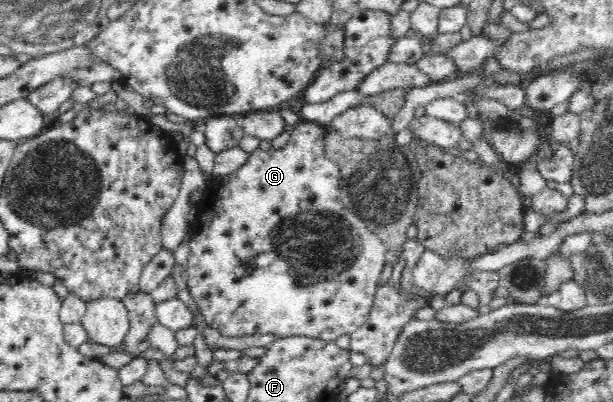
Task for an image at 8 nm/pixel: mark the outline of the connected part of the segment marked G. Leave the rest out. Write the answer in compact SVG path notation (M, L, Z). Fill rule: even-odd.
M301 120L291 131L288 143L280 149L269 148L264 151L260 148L253 151L238 171L228 176L215 177L209 183L208 193L204 197L200 206L202 214L196 219L196 226L192 230L192 239L190 239L187 263L187 285L191 297L196 300L205 317L209 327L218 329L226 336L239 335L266 335L272 334L278 338L285 338L293 335L308 336L324 341L335 341L340 335L350 335L353 331L360 329L368 319L370 308L372 307L373 295L375 294L380 275L386 264L386 246L379 237L371 232L366 224L360 219L356 209L354 211L346 210L340 195L344 193L344 183L340 183L340 166L328 159L324 153L324 136L326 129L321 125L310 121ZM286 263L290 263L290 273L276 273L284 271Z

